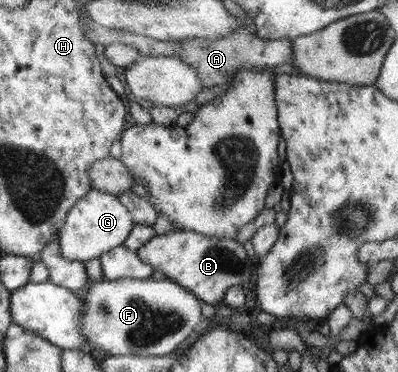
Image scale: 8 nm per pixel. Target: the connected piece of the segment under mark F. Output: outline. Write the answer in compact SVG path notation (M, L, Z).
M152 278L136 279L118 279L113 281L103 281L95 283L95 286L89 288L85 293L86 302L83 309L83 336L87 336L89 347L99 347L109 356L162 356L170 354L181 345L196 327L203 327L206 318L201 312L202 302L187 289L183 288L169 279L153 280Z

